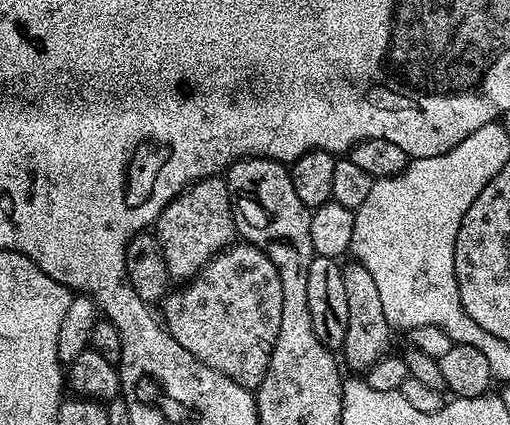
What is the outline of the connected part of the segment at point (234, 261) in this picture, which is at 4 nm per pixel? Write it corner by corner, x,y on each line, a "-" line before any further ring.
233,243
223,253
212,258
210,263
206,263
206,267
202,267
191,281
177,289
180,290
177,293
175,291
169,292
162,301
162,306
164,305
162,321
170,336
178,343
182,343
182,347
186,347
186,351
190,351
190,355
194,355
194,359
198,359
202,363
206,363
206,367
210,367
214,371
226,375
226,379
234,379
234,383
238,383
242,387
253,391
259,389
262,379
268,370
270,355
274,351
274,343
278,339
278,327
282,323
282,279
274,267
274,263
270,263
268,256
256,245

